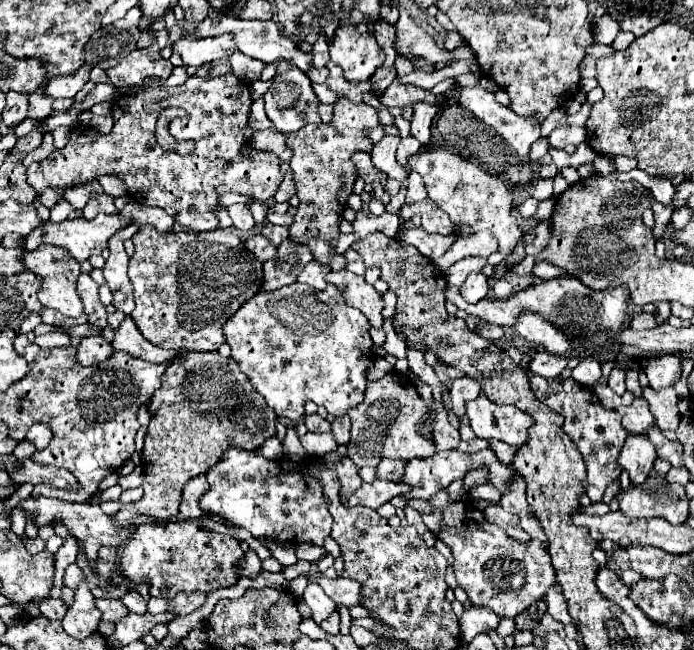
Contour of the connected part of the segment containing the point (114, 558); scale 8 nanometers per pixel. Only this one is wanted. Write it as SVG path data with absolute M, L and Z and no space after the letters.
M100 549L98 561L90 565L86 557L82 557L82 551L78 551L78 567L84 571L88 579L88 587L94 597L102 599L122 599L130 591L130 583L118 573L118 555L116 549Z

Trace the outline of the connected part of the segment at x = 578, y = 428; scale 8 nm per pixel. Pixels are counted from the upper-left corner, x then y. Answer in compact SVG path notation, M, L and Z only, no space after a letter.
M530 375L530 387L532 387L534 395L544 405L548 405L552 411L556 411L556 413L566 417L566 433L572 437L574 445L578 447L578 451L584 457L586 477L588 477L586 493L588 493L592 503L600 503L606 487L610 483L614 483L614 479L618 479L618 475L622 473L622 467L618 465L616 457L618 457L628 433L624 431L624 427L620 423L618 411L606 409L598 401L598 397L592 393L590 387L582 387L572 377L568 377L568 379L556 377L556 379L546 381L544 377Z

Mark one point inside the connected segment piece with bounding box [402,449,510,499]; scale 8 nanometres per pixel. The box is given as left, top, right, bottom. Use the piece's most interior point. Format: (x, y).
(426, 476)

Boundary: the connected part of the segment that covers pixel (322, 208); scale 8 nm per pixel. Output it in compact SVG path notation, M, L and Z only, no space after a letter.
M338 99L334 103L334 117L330 123L306 125L300 131L286 133L286 145L292 151L290 169L294 171L294 185L300 205L296 207L294 223L290 225L290 241L306 245L314 261L328 265L332 271L340 271L344 267L342 255L334 253L336 237L338 237L338 221L346 209L346 201L352 195L356 167L352 163L352 153L370 151L372 143L364 137L366 129L378 127L376 111L366 105L354 105L348 99Z

